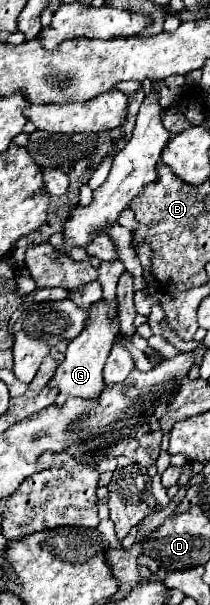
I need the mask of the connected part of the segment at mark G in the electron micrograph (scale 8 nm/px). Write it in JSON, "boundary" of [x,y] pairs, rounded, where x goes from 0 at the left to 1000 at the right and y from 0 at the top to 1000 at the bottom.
{"boundary":[[[476,494],[457,501],[429,504],[429,511],[410,514],[419,527],[400,534],[390,550],[371,554],[371,560],[352,560],[324,577],[314,577],[314,593],[286,600],[286,607],[267,610],[257,623],[238,626],[238,640],[276,640],[276,656],[267,656],[267,669],[295,669],[324,656],[467,656],[495,643],[495,626],[486,626],[486,610],[505,600],[505,590],[524,583],[524,570],[543,564],[543,557],[571,547],[562,537],[562,498],[505,498]]]}

